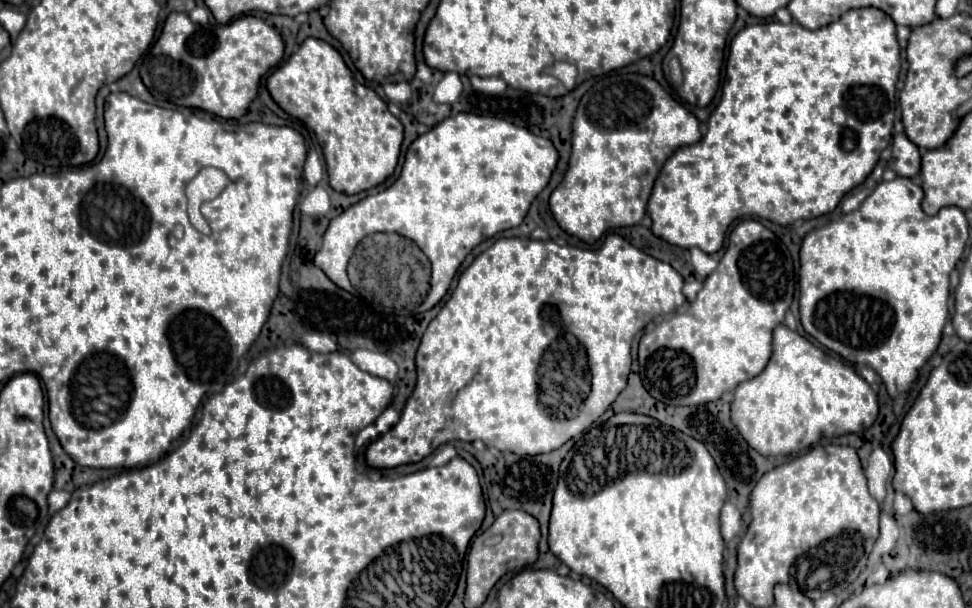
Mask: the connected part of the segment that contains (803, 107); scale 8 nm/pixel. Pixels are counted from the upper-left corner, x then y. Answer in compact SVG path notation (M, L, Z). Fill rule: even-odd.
M878 8L848 10L848 14L844 14L840 20L836 20L824 28L818 28L818 30L808 30L808 28L800 26L798 22L782 24L776 20L742 28L730 42L722 98L720 98L720 104L714 108L714 112L708 118L708 132L700 138L700 142L678 148L664 162L660 176L654 182L654 188L648 198L648 206L646 206L646 210L652 218L652 228L650 228L652 234L666 240L668 244L674 244L680 248L700 248L706 254L714 254L722 248L724 234L736 218L758 216L758 218L788 226L794 220L808 220L808 218L816 218L826 212L832 212L848 190L852 190L854 186L864 182L864 178L876 166L882 150L892 140L892 124L894 124L894 108L896 108L896 88L894 86L898 80L898 72L900 72L900 46L896 40L896 26L894 26L892 18ZM836 106L840 106L848 114L844 126L838 126L830 120L832 108L836 108Z

